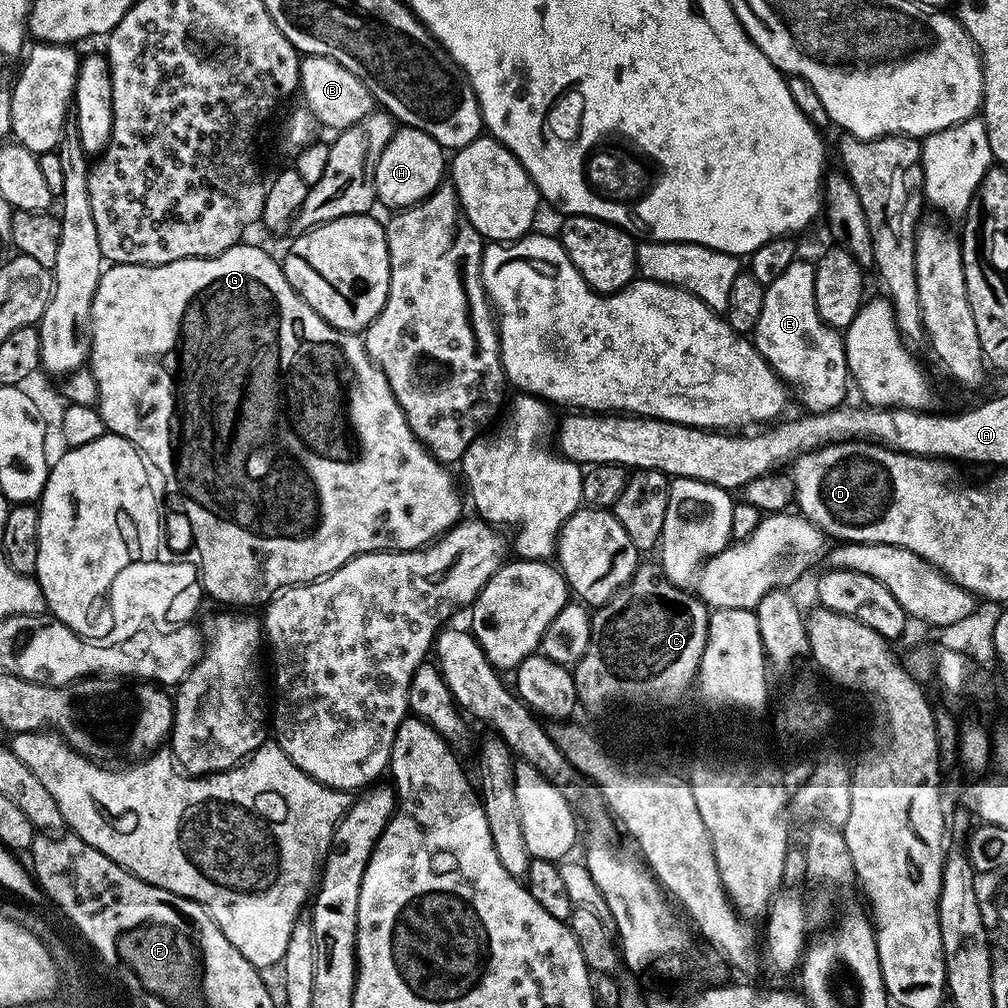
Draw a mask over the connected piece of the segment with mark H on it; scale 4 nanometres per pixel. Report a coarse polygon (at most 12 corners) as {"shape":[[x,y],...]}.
{"shape":[[397,127],[374,174],[388,210],[414,206],[446,176],[430,134]]}

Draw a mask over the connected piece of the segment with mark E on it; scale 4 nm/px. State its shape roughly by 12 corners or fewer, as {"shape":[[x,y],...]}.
{"shape":[[797,258],[764,289],[756,349],[812,414],[850,388],[844,337]]}

